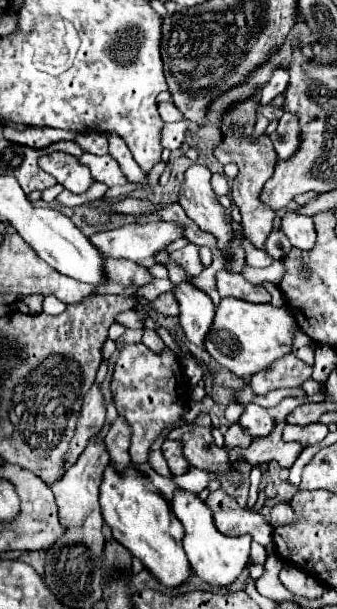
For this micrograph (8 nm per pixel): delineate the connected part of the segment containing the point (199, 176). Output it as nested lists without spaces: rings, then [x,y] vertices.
[[[190,165],[184,171],[184,181],[180,187],[180,201],[186,215],[204,231],[218,239],[218,247],[228,251],[228,241],[232,239],[232,227],[224,217],[224,207],[218,203],[210,187],[210,169],[204,165]]]

